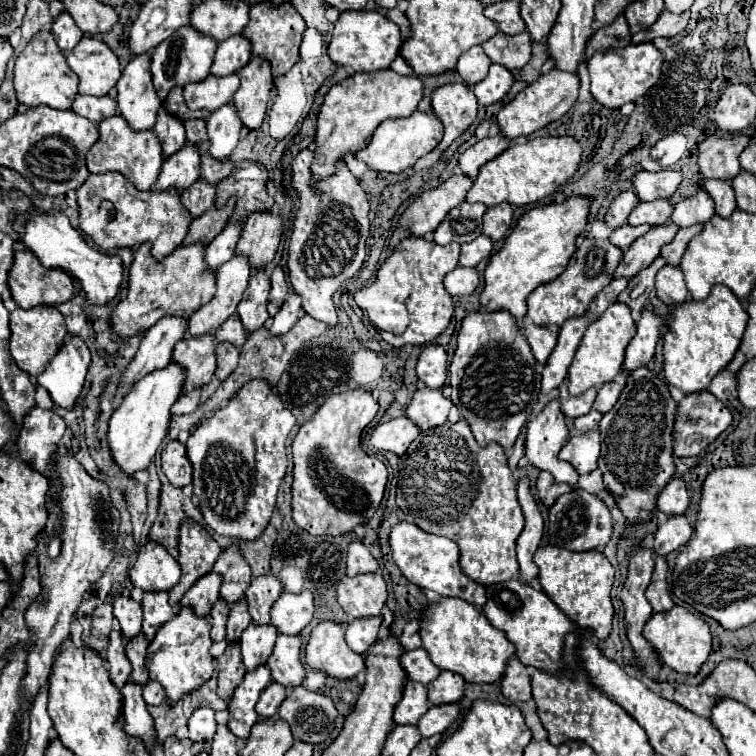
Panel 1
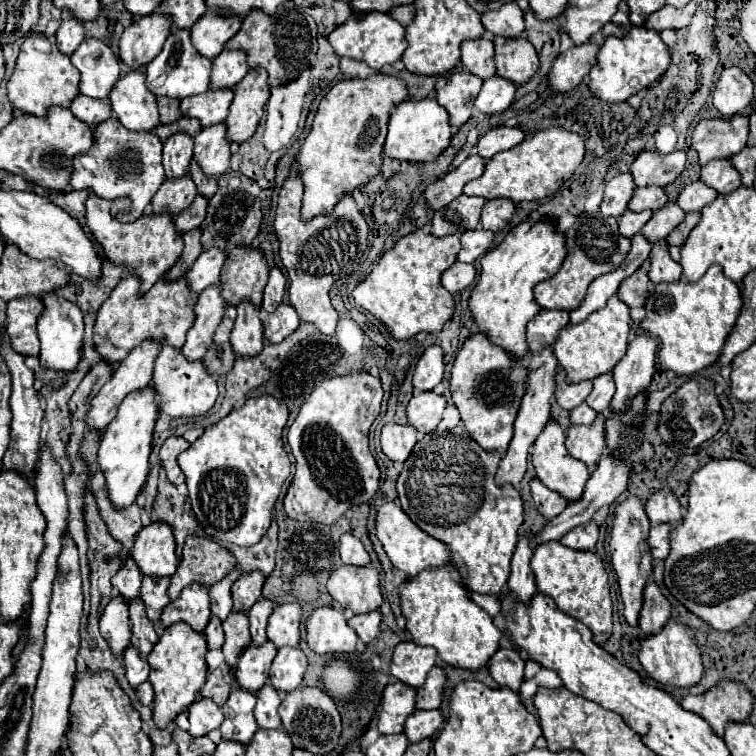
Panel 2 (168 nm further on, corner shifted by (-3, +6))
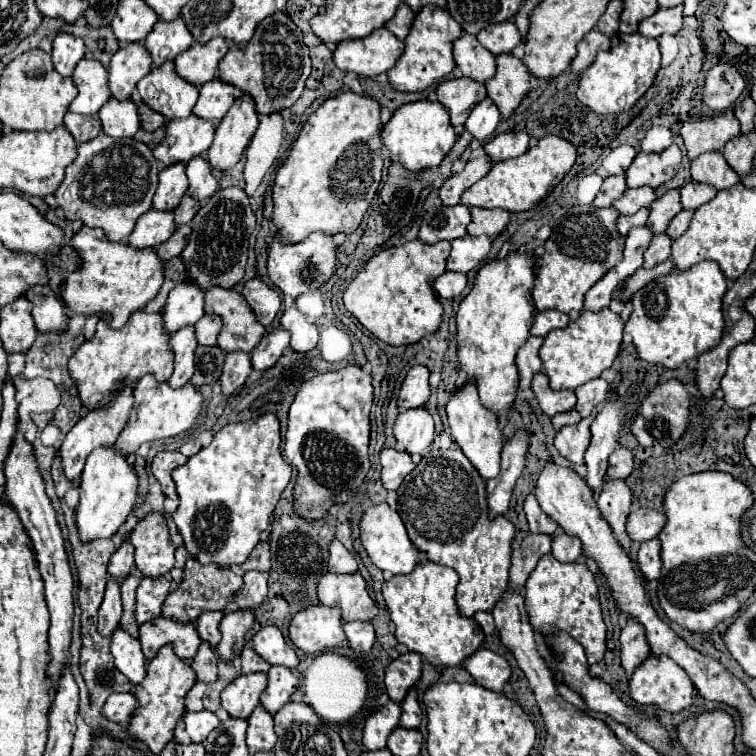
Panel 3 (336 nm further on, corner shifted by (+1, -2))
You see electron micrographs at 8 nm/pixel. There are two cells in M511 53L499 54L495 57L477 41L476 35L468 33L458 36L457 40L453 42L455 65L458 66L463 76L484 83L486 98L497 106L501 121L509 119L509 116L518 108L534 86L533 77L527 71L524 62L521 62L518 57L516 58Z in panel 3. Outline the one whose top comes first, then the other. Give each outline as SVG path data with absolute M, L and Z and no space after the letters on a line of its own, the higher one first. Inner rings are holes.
M476 35L458 36L453 42L453 54L463 76L484 83L495 75L496 57L477 41Z
M511 53L496 57L495 75L484 82L486 98L497 106L501 121L509 119L534 86L533 77L524 62Z

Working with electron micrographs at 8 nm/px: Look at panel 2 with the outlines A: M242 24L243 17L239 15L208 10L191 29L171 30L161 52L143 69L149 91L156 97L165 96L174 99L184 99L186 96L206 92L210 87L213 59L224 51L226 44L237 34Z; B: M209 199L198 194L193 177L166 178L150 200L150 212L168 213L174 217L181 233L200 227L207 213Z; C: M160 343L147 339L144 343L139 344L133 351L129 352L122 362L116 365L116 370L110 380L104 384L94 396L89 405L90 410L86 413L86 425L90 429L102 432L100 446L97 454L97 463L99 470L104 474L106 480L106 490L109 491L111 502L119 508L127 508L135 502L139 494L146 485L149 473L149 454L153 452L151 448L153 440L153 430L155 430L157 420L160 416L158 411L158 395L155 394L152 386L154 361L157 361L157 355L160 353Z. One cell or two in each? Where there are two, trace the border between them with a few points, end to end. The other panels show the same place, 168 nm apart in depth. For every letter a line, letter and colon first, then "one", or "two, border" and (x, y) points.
A: two, border (189, 30), (193, 48), (199, 54), (212, 59)
B: two, border (198, 195), (187, 207), (174, 217)
C: two, border (151, 385), (131, 391), (120, 402), (116, 414), (102, 432)

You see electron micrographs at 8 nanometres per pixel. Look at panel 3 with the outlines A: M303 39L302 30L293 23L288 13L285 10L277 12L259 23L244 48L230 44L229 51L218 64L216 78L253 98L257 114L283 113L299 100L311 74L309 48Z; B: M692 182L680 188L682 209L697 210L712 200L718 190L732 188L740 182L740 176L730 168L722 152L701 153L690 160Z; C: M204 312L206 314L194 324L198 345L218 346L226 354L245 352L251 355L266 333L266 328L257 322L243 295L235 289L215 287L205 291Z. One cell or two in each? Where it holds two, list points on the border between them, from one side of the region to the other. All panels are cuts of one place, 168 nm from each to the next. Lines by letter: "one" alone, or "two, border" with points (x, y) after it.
A: one
B: two, border (692, 181), (710, 183), (717, 190)
C: two, border (206, 314), (213, 313), (220, 319), (221, 325), (216, 335), (216, 345)

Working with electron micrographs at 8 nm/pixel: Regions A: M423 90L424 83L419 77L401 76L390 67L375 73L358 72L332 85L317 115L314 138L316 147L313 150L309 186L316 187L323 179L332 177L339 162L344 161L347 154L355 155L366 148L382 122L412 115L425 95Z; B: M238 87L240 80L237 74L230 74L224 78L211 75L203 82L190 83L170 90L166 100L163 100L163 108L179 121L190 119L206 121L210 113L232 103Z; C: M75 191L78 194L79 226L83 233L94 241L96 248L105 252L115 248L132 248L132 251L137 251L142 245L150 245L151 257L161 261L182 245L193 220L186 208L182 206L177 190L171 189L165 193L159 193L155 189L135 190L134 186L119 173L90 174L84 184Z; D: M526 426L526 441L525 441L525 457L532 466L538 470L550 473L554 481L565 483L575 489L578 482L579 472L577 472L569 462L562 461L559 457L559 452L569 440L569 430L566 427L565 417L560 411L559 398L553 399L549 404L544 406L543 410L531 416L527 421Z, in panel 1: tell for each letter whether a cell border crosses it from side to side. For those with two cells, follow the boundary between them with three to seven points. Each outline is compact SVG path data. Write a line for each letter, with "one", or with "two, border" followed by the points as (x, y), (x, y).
A: one
B: two, border (183, 87), (182, 100), (184, 103), (193, 110), (204, 109), (209, 113)
C: one
D: one

